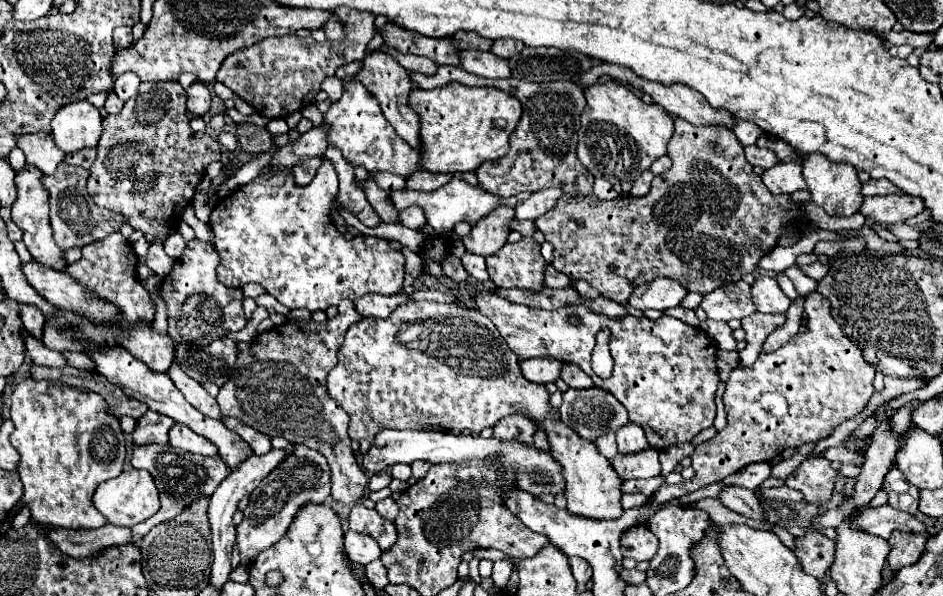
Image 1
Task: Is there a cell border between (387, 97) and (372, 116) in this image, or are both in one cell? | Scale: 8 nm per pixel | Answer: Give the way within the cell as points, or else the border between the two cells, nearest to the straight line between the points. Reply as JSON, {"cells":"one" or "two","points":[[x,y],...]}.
{"cells":"two","points":[[352,79],[360,81],[378,100],[384,117],[392,125],[394,131],[412,149],[421,152]]}

